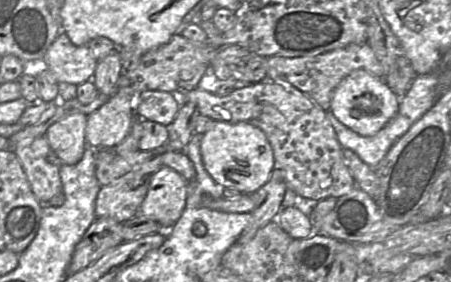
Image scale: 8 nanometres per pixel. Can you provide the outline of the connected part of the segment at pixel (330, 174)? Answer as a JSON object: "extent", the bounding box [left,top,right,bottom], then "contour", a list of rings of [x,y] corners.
{"extent":[178,80,356,201],"contour":[[[264,80],[235,89],[231,94],[223,97],[195,88],[190,91],[180,91],[178,93],[178,102],[180,105],[186,102],[194,103],[201,116],[211,118],[214,121],[226,123],[247,122],[261,129],[273,150],[274,168],[284,172],[286,188],[290,188],[302,200],[321,201],[328,197],[338,199],[356,187],[354,178],[344,161],[343,148],[326,116],[326,111],[289,83]]]}

